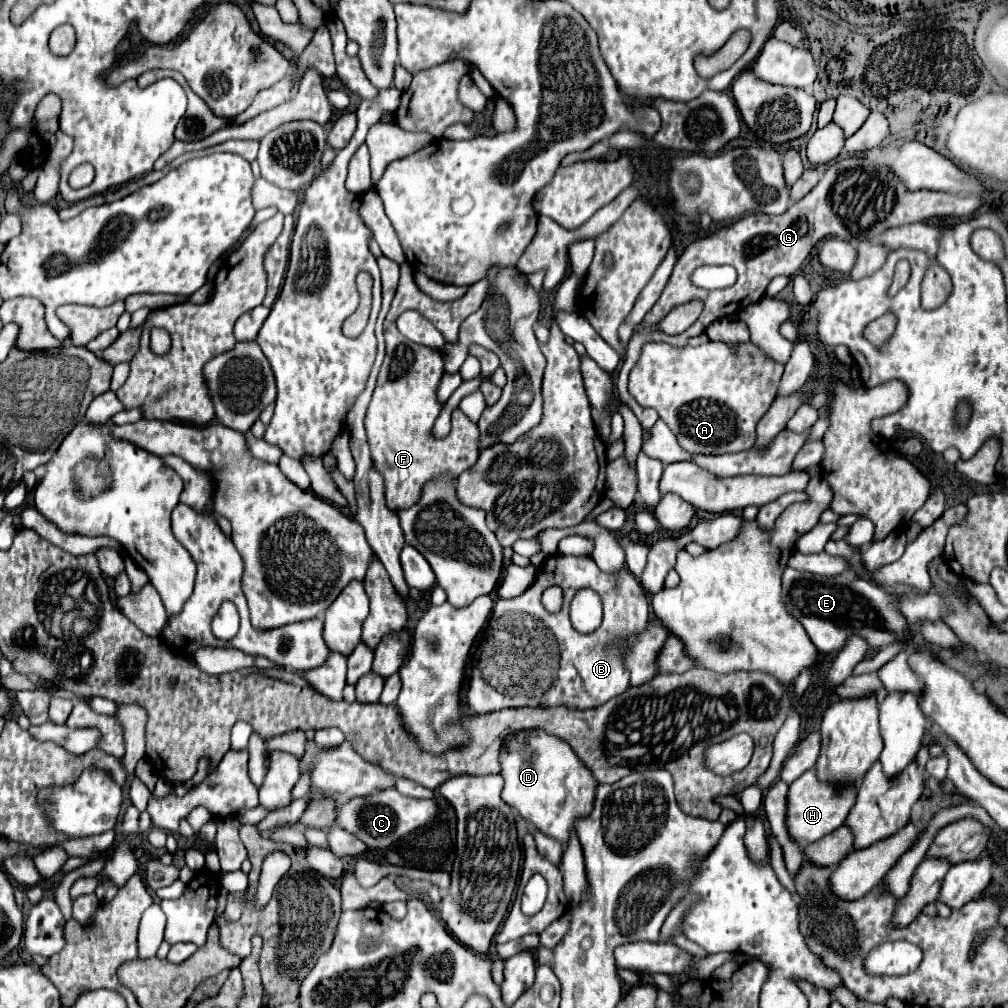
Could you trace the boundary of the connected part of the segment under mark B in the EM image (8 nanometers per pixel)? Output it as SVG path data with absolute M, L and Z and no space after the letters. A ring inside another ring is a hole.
M556 554L556 556L550 556L550 558L546 560L546 564L540 568L534 584L532 584L524 594L520 594L520 596L516 596L516 598L512 598L512 600L498 600L496 606L494 606L494 610L492 610L488 628L484 630L484 634L482 634L482 638L480 638L482 642L478 642L478 648L476 648L476 654L474 654L474 660L472 660L474 670L476 670L478 674L470 674L470 682L468 682L468 690L466 690L466 706L468 706L468 710L470 710L470 712L476 712L476 714L486 714L486 712L498 712L498 710L502 710L502 708L524 708L524 706L532 706L532 708L534 708L534 706L562 706L562 704L568 706L568 708L586 710L586 708L602 706L604 702L608 702L608 700L614 698L616 694L624 692L624 690L630 686L630 684L628 684L630 672L628 672L626 666L624 666L624 652L630 648L628 640L630 640L632 636L638 636L638 634L646 628L646 624L648 624L648 620L650 620L650 608L648 608L648 598L646 598L640 582L638 582L636 578L632 578L632 574L628 574L628 570L622 570L618 578L620 578L620 584L616 586L616 582L614 582L616 576L604 574L604 572L596 566L596 562L592 562L592 558L588 558L588 556L562 556L562 554ZM548 586L560 586L562 592L564 592L562 610L556 612L556 614L546 612L546 608L542 606L542 592L544 592ZM580 588L592 588L592 590L596 590L596 592L602 596L602 602L604 602L604 620L602 620L602 626L600 626L596 632L592 632L592 634L580 634L580 632L576 632L576 630L572 628L572 624L570 624L570 618L568 618L570 600L572 600L572 596L576 594L576 590L580 590ZM616 640L622 640L622 648L620 648L620 646L612 646ZM556 644L558 644L558 650L560 650L558 668L556 668Z

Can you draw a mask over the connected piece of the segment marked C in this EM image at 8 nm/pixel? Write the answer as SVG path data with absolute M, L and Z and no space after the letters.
M382 790L368 798L352 798L348 804L336 804L336 822L368 844L368 848L384 850L414 830L432 824L438 818L436 800L418 800L402 796L398 790Z

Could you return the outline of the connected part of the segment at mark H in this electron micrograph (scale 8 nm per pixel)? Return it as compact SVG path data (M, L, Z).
M812 770L804 772L798 780L792 782L788 790L788 804L786 804L786 828L788 836L794 842L816 842L818 838L834 832L844 824L844 818L848 816L848 810L852 808L852 802L856 798L856 790L852 794L836 794L836 790L828 790L828 786L820 786L816 782L816 774Z

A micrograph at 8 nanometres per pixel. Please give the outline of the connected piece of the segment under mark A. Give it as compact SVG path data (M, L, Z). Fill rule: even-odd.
M646 342L640 360L630 370L628 392L644 408L654 408L658 416L678 438L680 446L690 454L734 454L750 450L756 438L756 424L766 414L776 398L776 390L782 378L784 366L754 346L752 342L736 348L724 346L724 342L708 342L702 346L676 348L666 342Z

